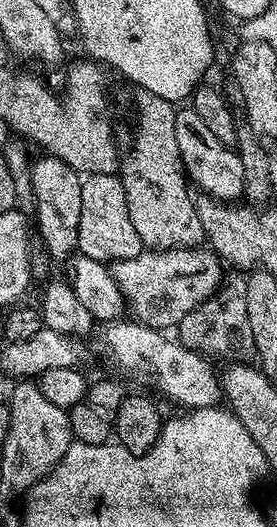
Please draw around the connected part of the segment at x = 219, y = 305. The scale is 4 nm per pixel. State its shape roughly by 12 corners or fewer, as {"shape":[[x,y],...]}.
{"shape":[[247,276],[216,294],[180,321],[178,340],[232,363],[255,350]]}

